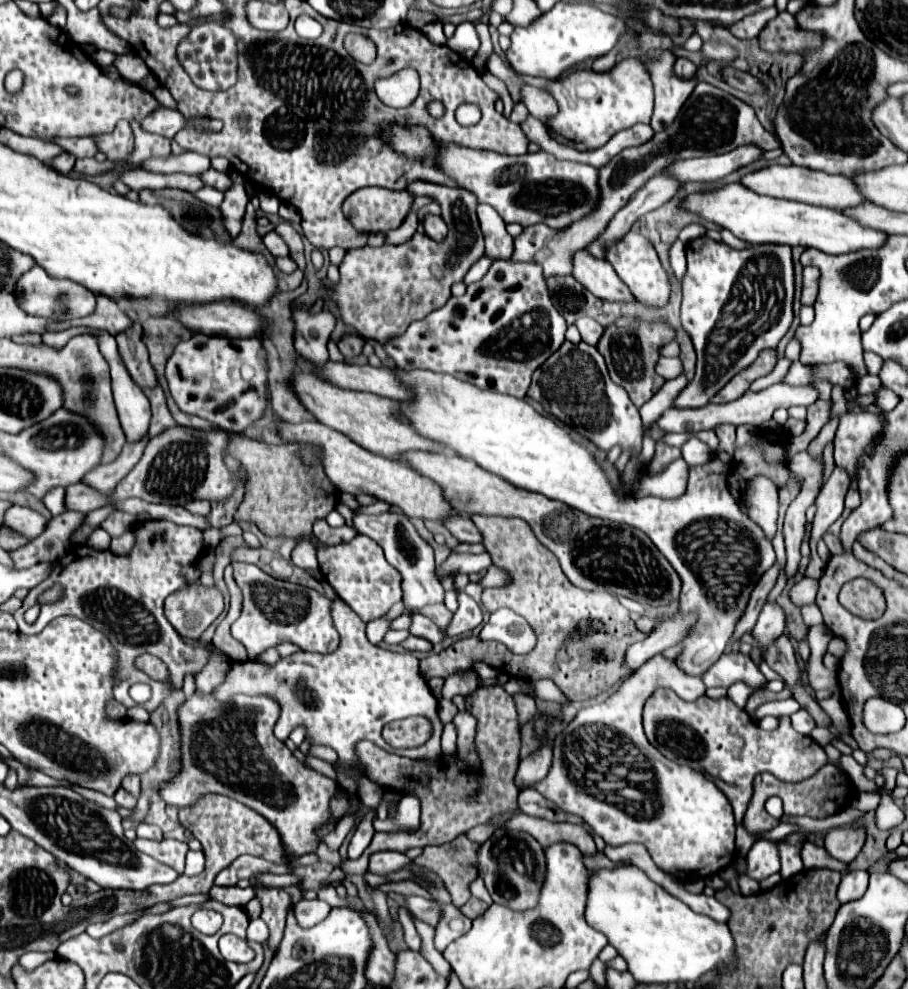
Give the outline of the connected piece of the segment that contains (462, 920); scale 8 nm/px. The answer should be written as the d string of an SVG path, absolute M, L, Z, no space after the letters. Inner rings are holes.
M441 904L441 908L443 908L443 920L435 928L435 940L433 940L439 952L443 952L453 940L463 936L467 932L467 926L471 926L471 920L463 916L455 906Z

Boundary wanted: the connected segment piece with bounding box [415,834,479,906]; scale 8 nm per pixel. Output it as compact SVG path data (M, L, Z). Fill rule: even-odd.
M461 834L449 844L425 846L423 854L415 858L415 862L437 872L451 892L453 904L463 906L471 898L469 884L479 876L477 850L479 844L471 842L467 834Z

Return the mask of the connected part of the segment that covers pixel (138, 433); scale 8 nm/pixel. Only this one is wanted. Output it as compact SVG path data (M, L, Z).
M79 326L79 328L69 328L69 334L71 338L77 336L77 334L93 334L97 338L97 344L101 348L101 354L105 356L105 360L109 362L111 366L111 380L113 380L113 396L115 396L115 406L117 406L117 412L119 412L119 420L121 420L121 428L127 436L127 442L137 442L137 438L143 438L149 430L149 418L151 418L151 408L149 408L149 400L147 396L143 394L143 390L131 380L129 372L125 370L121 358L119 358L119 352L117 352L117 342L113 336L109 336L107 332L103 330L93 330L93 328L87 328L87 326Z

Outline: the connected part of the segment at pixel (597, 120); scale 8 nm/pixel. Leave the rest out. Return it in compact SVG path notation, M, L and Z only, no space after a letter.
M623 58L603 74L591 68L575 70L565 78L547 82L545 90L559 104L559 112L547 118L549 136L577 150L601 148L615 132L637 122L649 124L653 114L653 84L649 80L649 72L637 58Z

